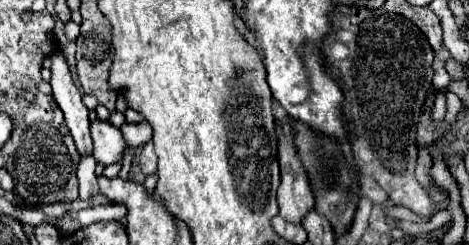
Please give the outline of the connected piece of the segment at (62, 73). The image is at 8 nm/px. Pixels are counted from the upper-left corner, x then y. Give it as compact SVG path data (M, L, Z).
M58 52L52 58L52 92L54 100L58 102L60 110L64 112L68 130L76 142L76 148L80 154L92 154L92 138L90 138L90 120L88 120L88 110L82 104L82 94L72 82L68 64L64 56Z

